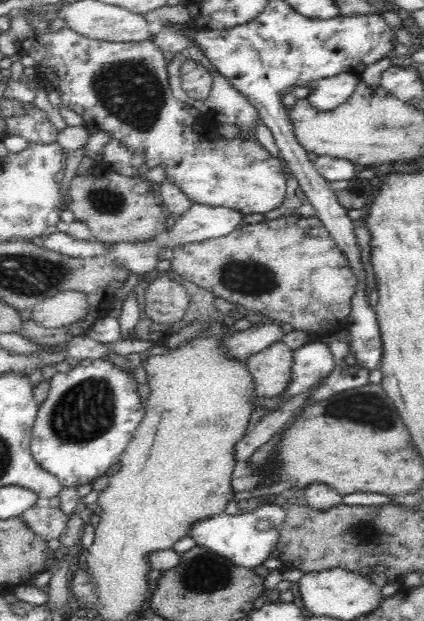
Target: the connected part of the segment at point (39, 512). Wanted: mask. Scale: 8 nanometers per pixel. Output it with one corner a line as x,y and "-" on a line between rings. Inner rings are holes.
38,503
20,515
21,521
30,527
37,537
49,541
59,539
65,533
68,515
60,508
53,509
46,503

